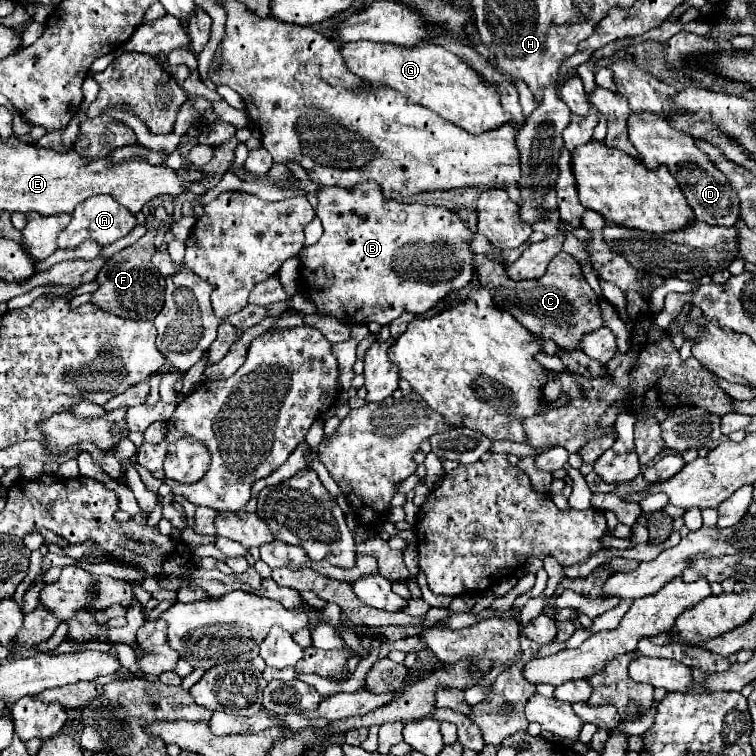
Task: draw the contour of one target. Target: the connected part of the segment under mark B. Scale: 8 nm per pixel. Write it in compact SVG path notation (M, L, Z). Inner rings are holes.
M375 181L355 187L319 187L315 213L323 223L321 239L303 249L299 255L299 275L303 295L313 301L319 315L335 317L345 325L363 325L375 321L387 325L401 313L425 313L435 307L447 293L463 289L475 273L475 253L469 249L475 237L465 221L447 207L433 207L421 203L399 203L387 199Z

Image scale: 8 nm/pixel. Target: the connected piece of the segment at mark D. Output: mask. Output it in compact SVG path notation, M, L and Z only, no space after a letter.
M631 113L629 121L629 141L643 157L643 163L649 169L657 169L659 165L665 165L671 175L681 185L691 209L695 211L697 221L709 223L709 225L725 225L733 227L739 221L739 197L731 189L731 183L727 177L715 167L715 163L705 155L701 149L697 149L695 141L683 133L673 129L663 117L655 117L655 113Z

